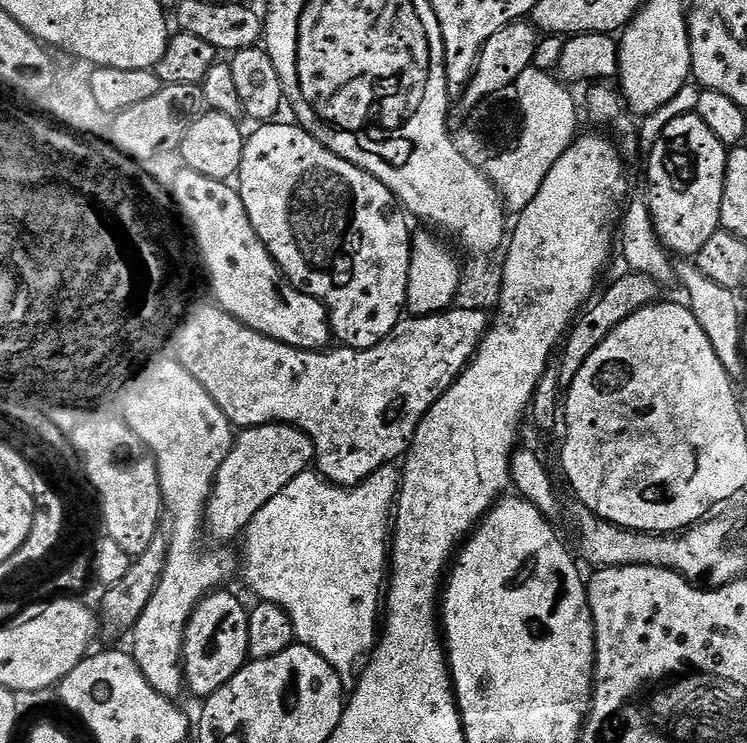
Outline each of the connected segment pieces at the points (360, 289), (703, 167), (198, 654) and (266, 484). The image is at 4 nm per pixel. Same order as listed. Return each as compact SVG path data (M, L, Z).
M264 122L253 136L249 135L244 141L242 150L242 162L238 173L238 191L242 198L242 206L246 206L246 214L250 218L250 226L258 234L258 238L264 243L264 248L274 258L280 271L291 283L295 284L301 292L310 294L321 300L328 308L328 324L332 327L333 337L346 348L373 348L378 346L394 330L394 326L400 323L406 312L408 303L408 275L410 274L410 258L412 257L413 233L408 232L409 217L403 211L392 209L394 197L390 189L382 186L378 178L374 178L368 172L363 172L358 166L346 162L338 154L334 154L322 142L318 142L299 123L280 124L281 122Z
M695 114L674 118L662 130L653 152L646 158L646 195L656 237L669 253L680 258L695 257L702 246L710 242L712 235L721 231L720 211L727 157L728 148L710 134L710 126Z
M228 590L208 593L194 610L184 635L184 682L187 691L199 698L207 698L226 686L238 670L249 663L248 654L249 609Z
M263 424L243 429L233 439L230 454L226 462L222 462L212 484L208 507L204 510L207 535L220 540L216 542L243 537L254 514L258 514L258 510L278 494L278 490L290 486L298 474L309 471L315 458L312 440L293 424Z

